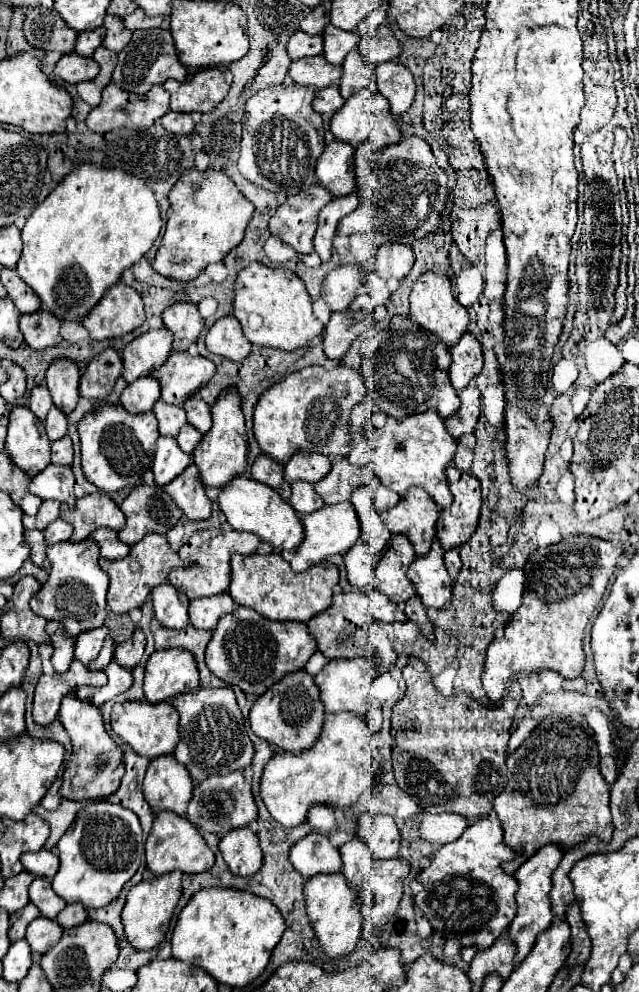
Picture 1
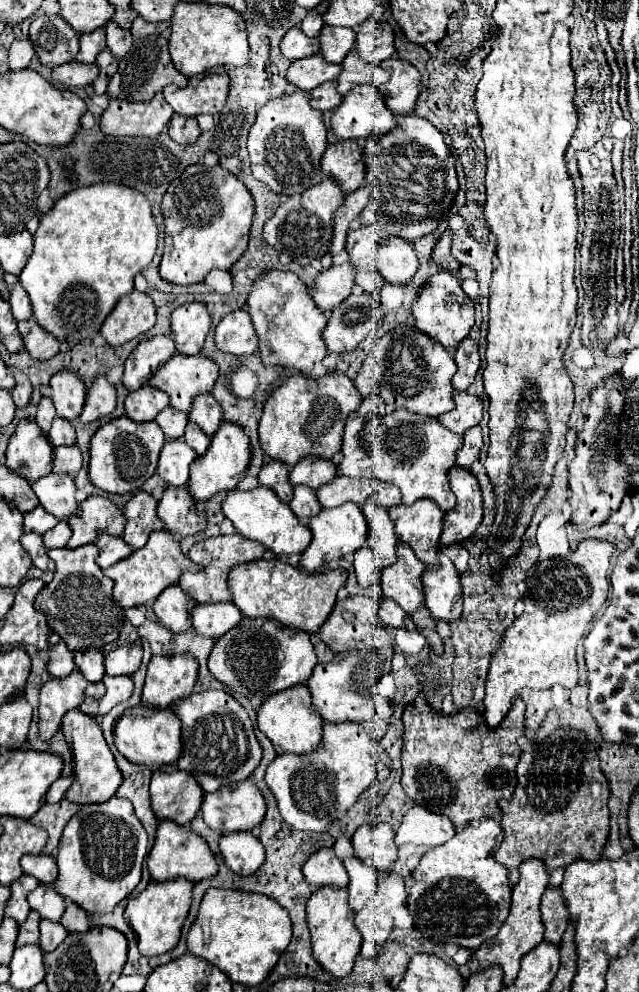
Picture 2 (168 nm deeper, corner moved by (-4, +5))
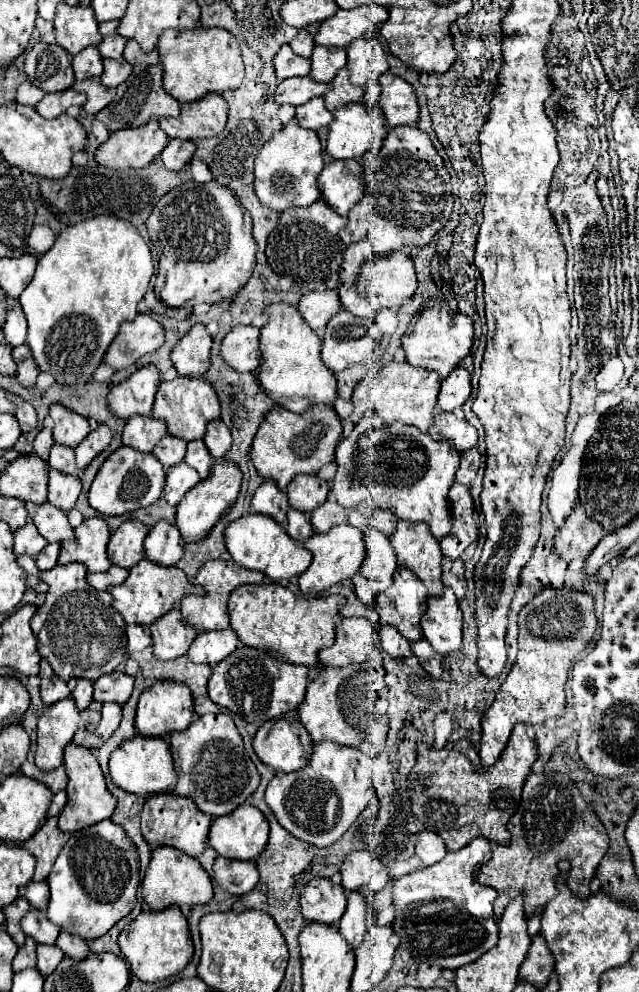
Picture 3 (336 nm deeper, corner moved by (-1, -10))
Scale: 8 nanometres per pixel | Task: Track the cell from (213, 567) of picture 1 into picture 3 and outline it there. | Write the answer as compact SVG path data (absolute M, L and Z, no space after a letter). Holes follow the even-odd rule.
M212 560L212 562L206 562L198 576L196 576L196 584L200 584L206 594L204 596L186 596L182 598L182 606L180 606L180 612L182 612L182 618L186 624L190 624L192 628L196 628L198 632L204 632L204 630L226 630L228 628L228 598L230 594L238 588L238 586L244 586L244 584L262 584L262 578L264 574L262 572L256 572L256 570L246 570L238 564L234 564L232 560Z

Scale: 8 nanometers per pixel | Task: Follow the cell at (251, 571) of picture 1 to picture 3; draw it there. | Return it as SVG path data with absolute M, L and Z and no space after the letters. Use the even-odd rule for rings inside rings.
M246 584L236 588L230 596L230 628L236 632L244 646L258 648L290 664L312 668L318 664L318 650L334 644L334 616L342 610L344 604L344 596L306 600L294 596L288 588L280 584Z

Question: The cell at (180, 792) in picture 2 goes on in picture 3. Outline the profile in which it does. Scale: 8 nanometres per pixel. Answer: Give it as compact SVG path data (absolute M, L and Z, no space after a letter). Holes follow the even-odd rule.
M154 794L146 800L142 808L142 836L148 842L148 846L172 846L186 856L198 858L206 850L206 838L210 830L212 818L202 814L190 798L178 796L178 794Z

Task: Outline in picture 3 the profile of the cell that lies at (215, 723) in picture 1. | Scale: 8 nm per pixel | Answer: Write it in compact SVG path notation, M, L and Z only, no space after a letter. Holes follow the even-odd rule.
M206 714L190 724L188 730L170 734L170 750L178 772L176 794L190 798L202 814L212 818L230 814L256 792L260 774L242 746L232 718L228 714Z

